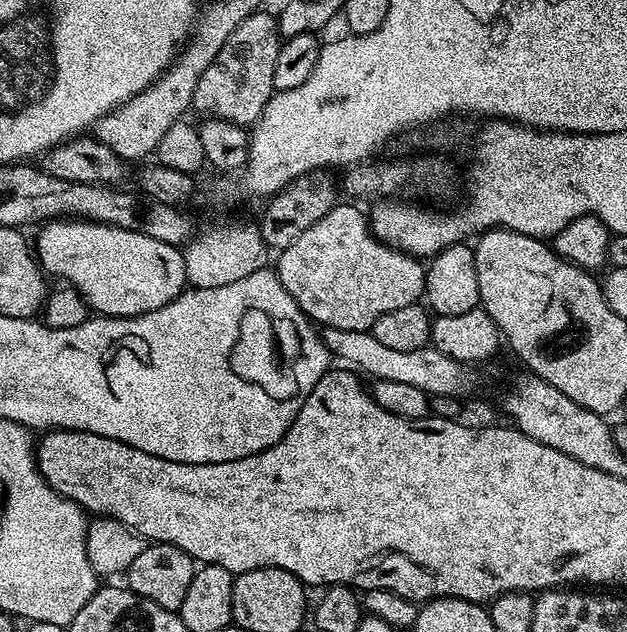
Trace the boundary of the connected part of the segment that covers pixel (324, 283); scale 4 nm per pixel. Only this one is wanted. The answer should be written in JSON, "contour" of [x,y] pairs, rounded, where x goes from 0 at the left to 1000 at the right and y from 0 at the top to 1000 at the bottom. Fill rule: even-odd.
{"contour":[[[537,323],[530,328],[501,361],[488,361],[463,392],[445,397],[447,408],[437,416],[440,434],[450,443],[456,462],[469,468],[469,475],[482,487],[482,494],[512,517],[525,516],[541,522],[592,524],[603,500],[616,500],[616,494],[628,494],[633,487],[662,484],[676,468],[676,435],[679,421],[668,408],[644,402],[640,396],[627,396],[624,389],[606,381],[593,367],[589,347],[573,332],[573,324]]]}

